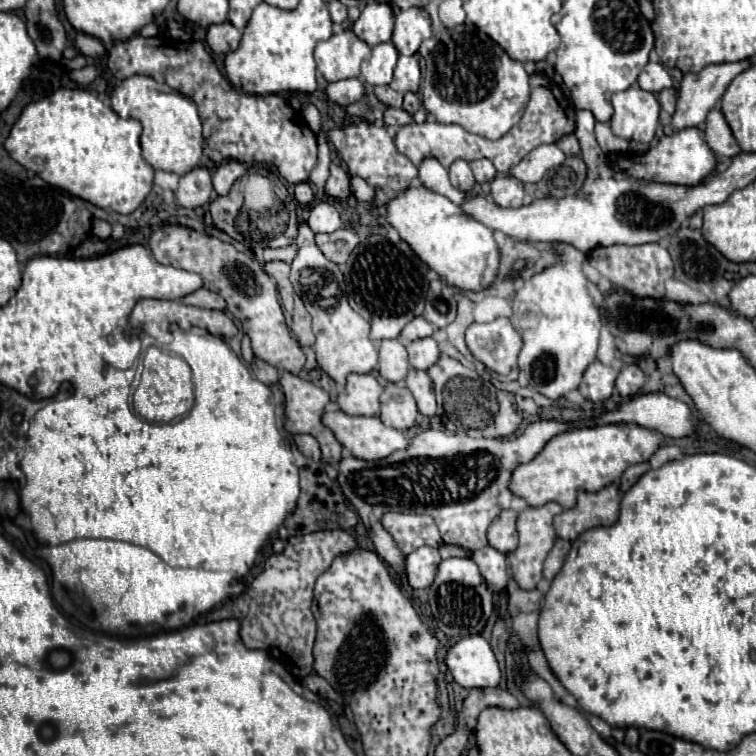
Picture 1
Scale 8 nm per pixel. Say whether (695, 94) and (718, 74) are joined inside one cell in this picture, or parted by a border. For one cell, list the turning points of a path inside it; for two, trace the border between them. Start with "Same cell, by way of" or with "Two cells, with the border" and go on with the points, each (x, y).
Same cell, by way of (707, 76)

